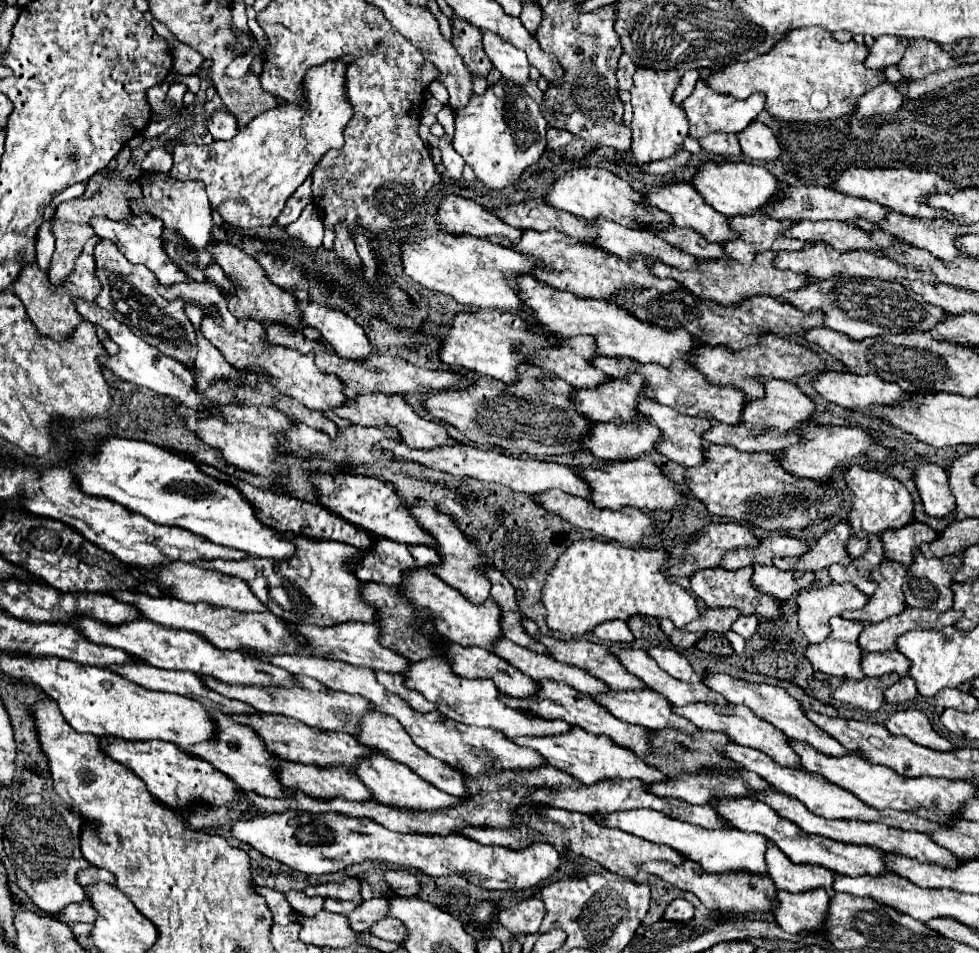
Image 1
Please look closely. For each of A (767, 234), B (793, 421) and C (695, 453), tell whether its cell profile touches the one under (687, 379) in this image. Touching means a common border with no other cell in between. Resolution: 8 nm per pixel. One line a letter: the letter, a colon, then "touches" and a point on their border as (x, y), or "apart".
A: apart
B: touches (740, 419)
C: touches (678, 411)

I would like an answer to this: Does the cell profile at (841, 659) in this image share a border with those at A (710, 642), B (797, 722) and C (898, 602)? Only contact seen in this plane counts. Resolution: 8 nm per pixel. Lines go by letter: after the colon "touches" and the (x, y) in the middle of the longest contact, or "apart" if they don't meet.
A: apart
B: apart
C: touches (852, 619)

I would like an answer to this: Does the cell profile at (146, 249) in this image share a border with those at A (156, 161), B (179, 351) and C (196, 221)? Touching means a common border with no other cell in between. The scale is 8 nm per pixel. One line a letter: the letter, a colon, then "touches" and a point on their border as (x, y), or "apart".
A: apart
B: touches (129, 259)
C: touches (155, 217)

